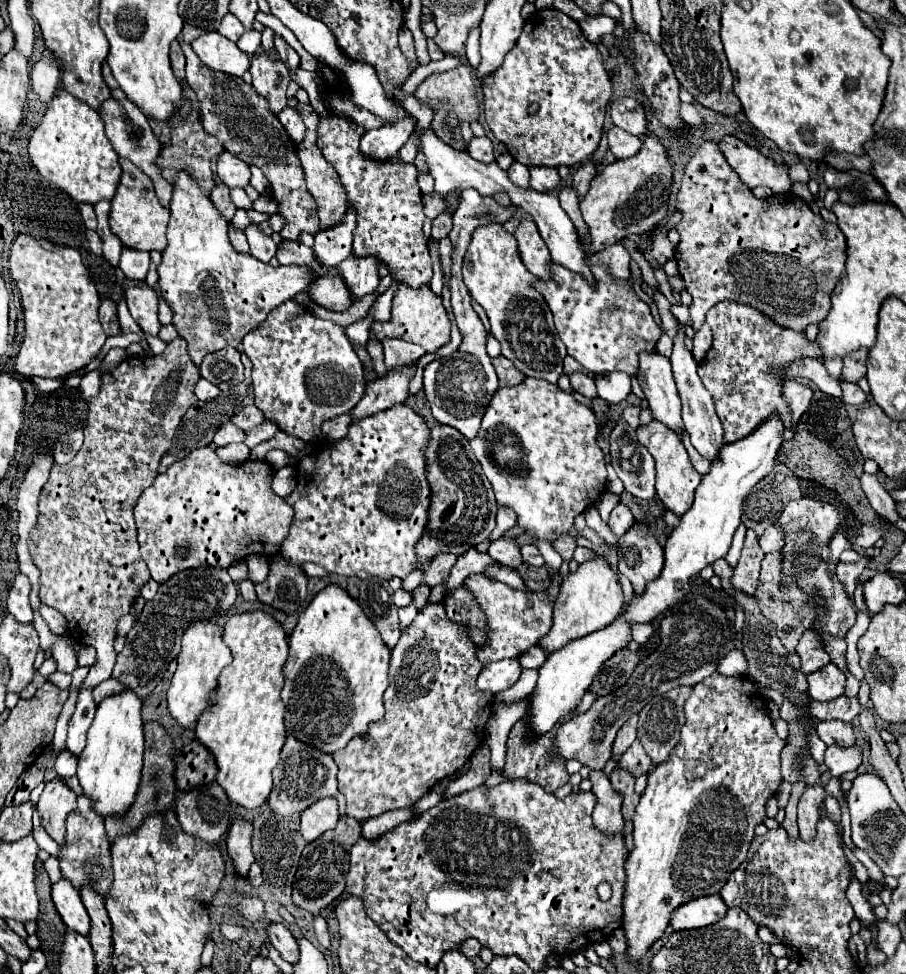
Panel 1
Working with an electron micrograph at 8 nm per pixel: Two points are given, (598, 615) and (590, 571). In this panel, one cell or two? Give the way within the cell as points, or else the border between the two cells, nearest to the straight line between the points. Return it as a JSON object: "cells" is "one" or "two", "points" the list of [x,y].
{"cells":"one","points":[[587,603]]}

